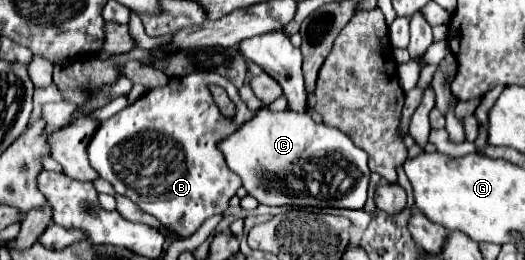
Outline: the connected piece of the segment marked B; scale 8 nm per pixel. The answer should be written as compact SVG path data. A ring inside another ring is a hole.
M214 72L186 74L182 78L170 78L166 86L148 90L134 104L130 104L116 116L102 122L100 130L96 130L92 138L92 144L88 146L88 158L92 168L100 174L100 178L108 180L118 194L130 198L144 212L152 214L162 226L188 238L204 224L204 220L208 220L214 214L222 214L228 208L230 198L236 196L238 188L242 186L242 180L236 174L232 174L232 170L226 166L224 156L218 150L218 144L236 130L240 130L240 126L246 124L250 118L252 112L240 100L238 88L226 76ZM208 84L218 84L228 92L230 100L236 104L234 120L226 120L220 114L208 90Z

